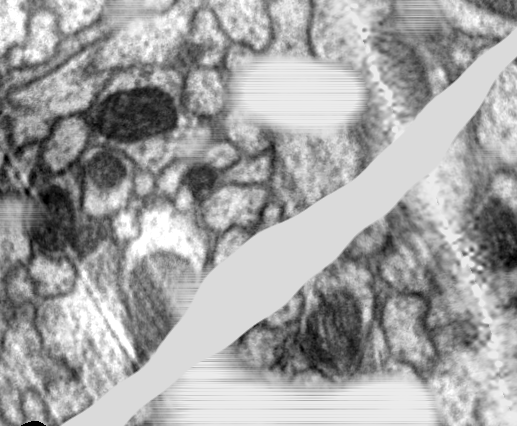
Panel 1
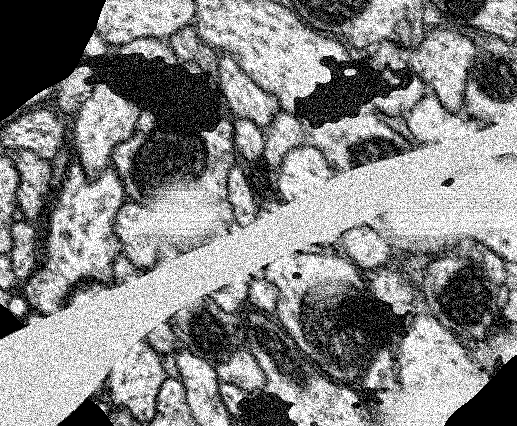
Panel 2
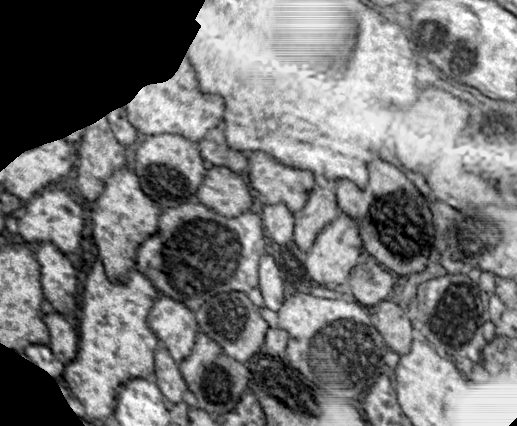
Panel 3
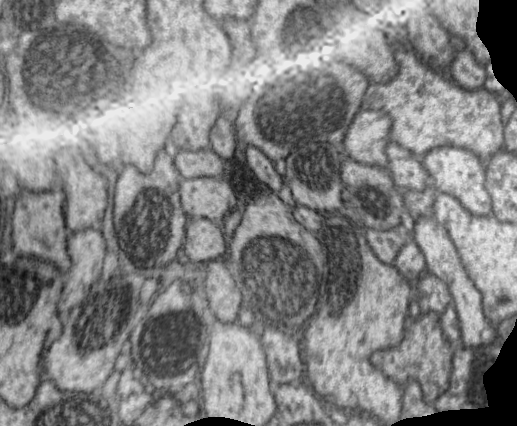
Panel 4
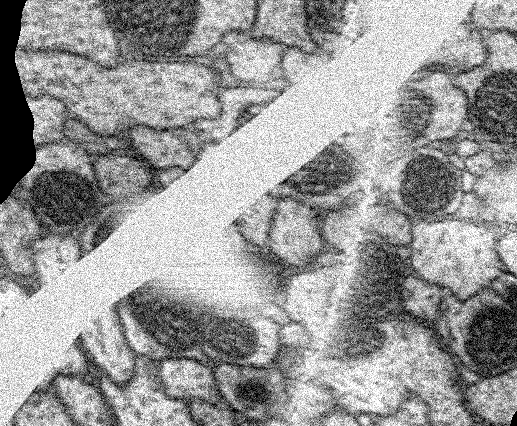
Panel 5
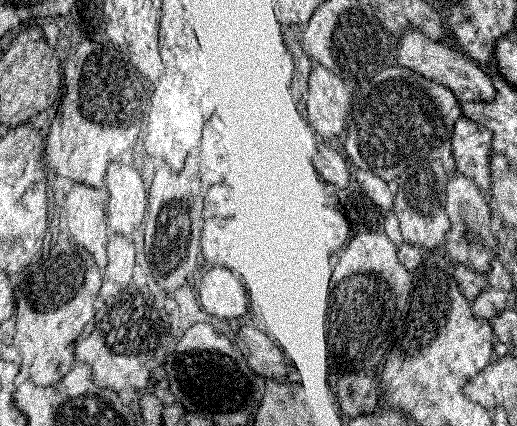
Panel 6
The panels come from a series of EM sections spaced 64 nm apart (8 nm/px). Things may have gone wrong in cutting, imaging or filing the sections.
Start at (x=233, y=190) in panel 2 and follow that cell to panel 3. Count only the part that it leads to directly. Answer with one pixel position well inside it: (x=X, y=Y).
(x=272, y=286)

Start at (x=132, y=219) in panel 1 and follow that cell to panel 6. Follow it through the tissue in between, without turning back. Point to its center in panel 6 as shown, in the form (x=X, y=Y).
(x=410, y=257)

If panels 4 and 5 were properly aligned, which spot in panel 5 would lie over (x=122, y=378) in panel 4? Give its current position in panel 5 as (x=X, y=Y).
(x=457, y=145)

